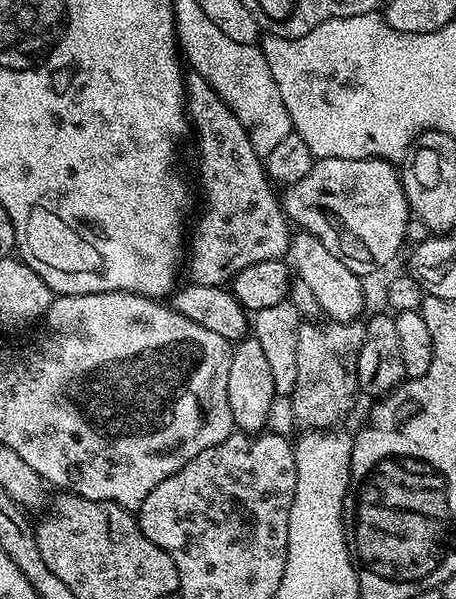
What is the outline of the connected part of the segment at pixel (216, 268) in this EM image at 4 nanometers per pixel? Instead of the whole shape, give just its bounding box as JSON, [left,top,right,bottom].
[184,75,290,287]

